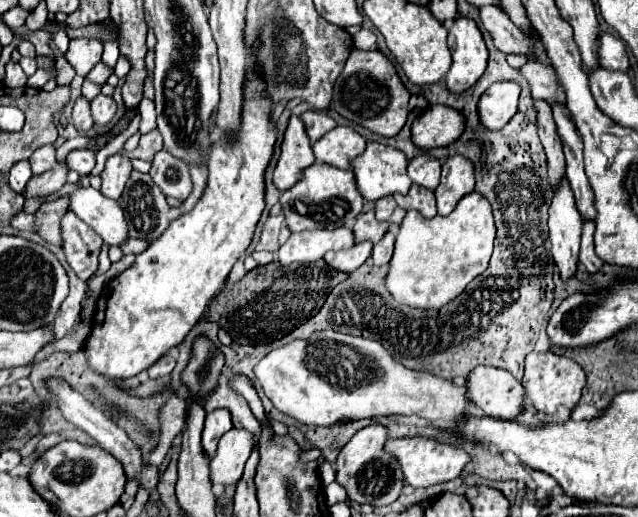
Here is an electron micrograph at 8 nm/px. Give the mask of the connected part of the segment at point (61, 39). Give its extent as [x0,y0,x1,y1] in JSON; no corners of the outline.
[49,20,70,55]

